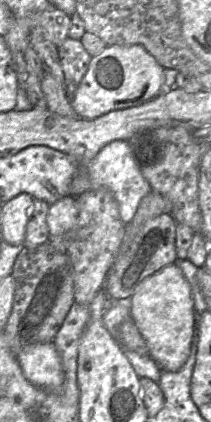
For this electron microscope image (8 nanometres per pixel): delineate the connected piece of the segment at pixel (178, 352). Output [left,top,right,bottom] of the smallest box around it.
[130,264,195,372]

